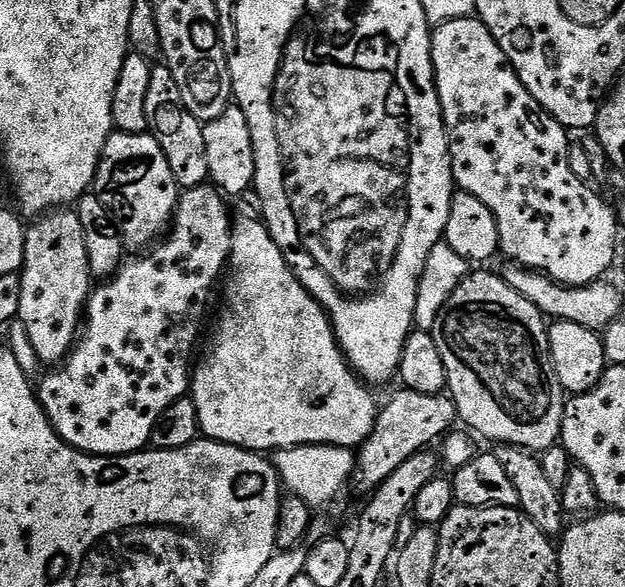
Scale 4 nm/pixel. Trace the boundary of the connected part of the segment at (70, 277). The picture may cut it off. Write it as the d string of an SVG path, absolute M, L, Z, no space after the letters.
M60 208L36 217L26 227L25 256L23 268L18 276L21 280L21 308L18 325L23 325L31 350L43 362L59 364L71 353L81 334L81 323L85 318L87 300L91 297L93 279L89 268L89 252L85 252L85 232L81 232L81 220L74 209Z

